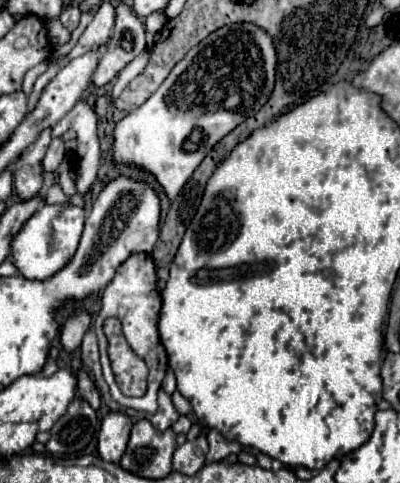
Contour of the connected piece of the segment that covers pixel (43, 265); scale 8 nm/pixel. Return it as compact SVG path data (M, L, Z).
M44 204L36 214L32 214L24 222L18 234L12 236L10 258L24 278L46 280L54 276L60 268L64 268L68 260L74 256L80 242L82 228L84 228L84 210L74 204L66 204L66 206L60 206L58 216L50 220L50 230L48 230L48 204Z

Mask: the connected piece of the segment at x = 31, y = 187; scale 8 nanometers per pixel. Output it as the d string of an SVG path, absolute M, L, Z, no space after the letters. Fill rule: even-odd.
M44 130L38 140L28 148L26 154L22 154L18 158L18 162L14 164L14 186L18 192L20 200L28 200L34 194L40 192L42 188L42 176L44 176L44 168L42 168L42 158L50 146L50 130Z

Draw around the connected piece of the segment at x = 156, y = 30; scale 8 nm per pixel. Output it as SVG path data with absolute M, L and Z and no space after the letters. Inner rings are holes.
M152 12L150 16L146 16L146 48L148 50L156 44L164 22L166 22L166 14L164 12Z

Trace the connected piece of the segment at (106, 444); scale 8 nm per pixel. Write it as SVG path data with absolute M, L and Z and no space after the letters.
M110 412L104 416L100 432L98 432L98 454L106 462L120 462L128 436L130 436L132 420L122 412Z

